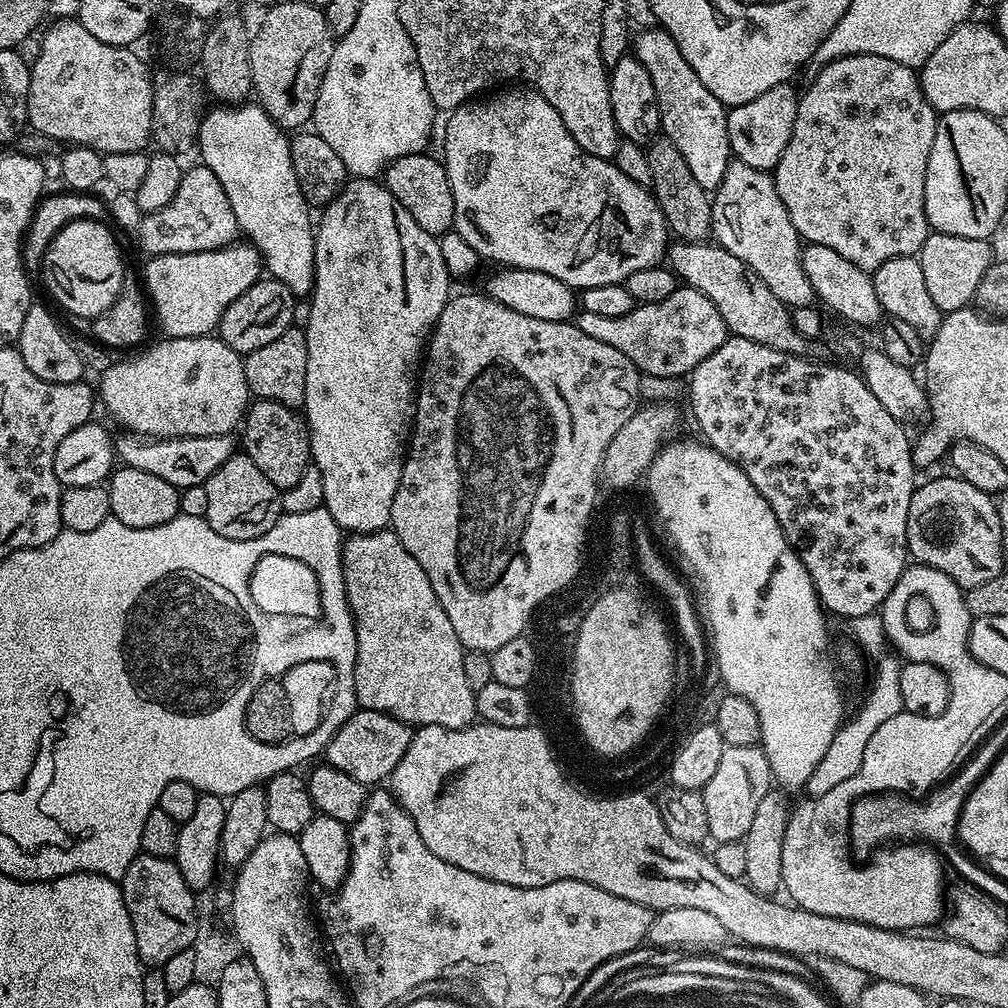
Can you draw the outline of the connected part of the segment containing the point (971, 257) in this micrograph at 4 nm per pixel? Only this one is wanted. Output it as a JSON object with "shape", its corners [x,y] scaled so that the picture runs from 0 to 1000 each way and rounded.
{"shape":[[[922,229],[919,240],[915,240],[911,257],[919,279],[919,288],[927,304],[931,304],[935,312],[961,305],[967,299],[974,272],[978,272],[978,268],[986,260],[984,243],[980,238],[950,236],[946,232],[926,229]]]}

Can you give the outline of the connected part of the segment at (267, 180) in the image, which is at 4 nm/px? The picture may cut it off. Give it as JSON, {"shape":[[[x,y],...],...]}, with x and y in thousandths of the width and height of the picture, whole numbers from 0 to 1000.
{"shape":[[[239,101],[233,105],[214,106],[218,107],[201,113],[197,158],[216,173],[224,196],[228,196],[228,208],[232,208],[235,227],[241,233],[243,230],[247,234],[243,235],[258,250],[265,273],[280,280],[291,294],[305,295],[313,279],[312,214],[306,211],[308,203],[296,185],[296,177],[292,177],[287,136],[257,102]]]}

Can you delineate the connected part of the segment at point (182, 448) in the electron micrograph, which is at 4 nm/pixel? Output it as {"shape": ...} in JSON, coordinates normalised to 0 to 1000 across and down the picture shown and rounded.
{"shape":[[[126,427],[120,428],[113,437],[113,448],[120,461],[133,466],[145,466],[145,470],[154,470],[164,478],[169,478],[177,485],[185,485],[188,482],[203,480],[228,454],[236,444],[236,440],[230,438],[229,432],[225,433],[174,433],[171,437],[147,435],[134,432]]]}

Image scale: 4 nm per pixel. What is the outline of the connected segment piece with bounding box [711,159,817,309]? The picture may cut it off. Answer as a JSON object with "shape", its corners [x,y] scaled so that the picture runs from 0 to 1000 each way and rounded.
{"shape":[[[727,158],[720,165],[720,171],[716,173],[716,181],[708,188],[705,201],[705,233],[709,241],[724,248],[728,256],[736,256],[738,263],[748,268],[748,272],[752,272],[752,276],[756,276],[760,284],[764,284],[768,296],[782,303],[783,307],[804,306],[811,301],[808,284],[804,284],[804,276],[800,276],[800,268],[796,268],[794,259],[796,239],[788,228],[788,220],[784,220],[784,212],[780,204],[776,204],[776,196],[772,196],[770,180],[766,171],[748,169],[748,165],[740,165],[740,161]]]}

